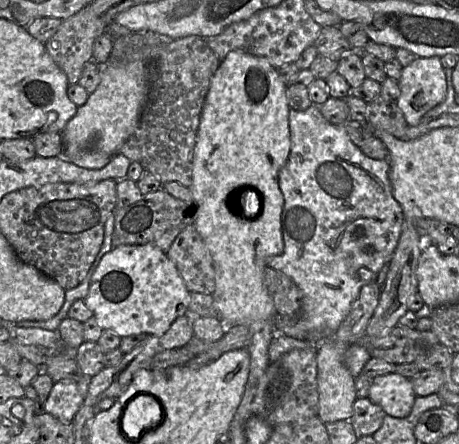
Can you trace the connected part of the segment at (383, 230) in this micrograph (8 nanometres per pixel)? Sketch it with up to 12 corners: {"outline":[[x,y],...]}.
{"outline":[[317,106],[278,173],[303,294],[276,333],[335,335],[405,222],[389,160]]}

